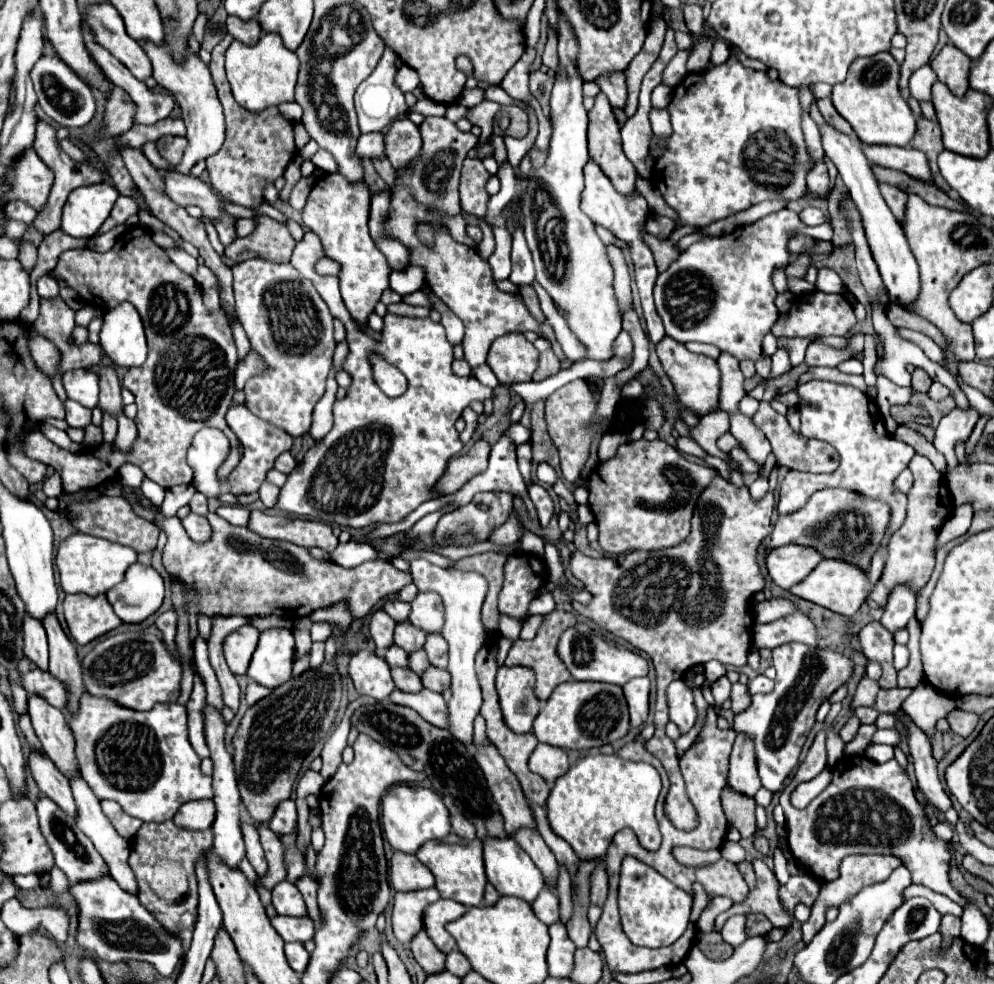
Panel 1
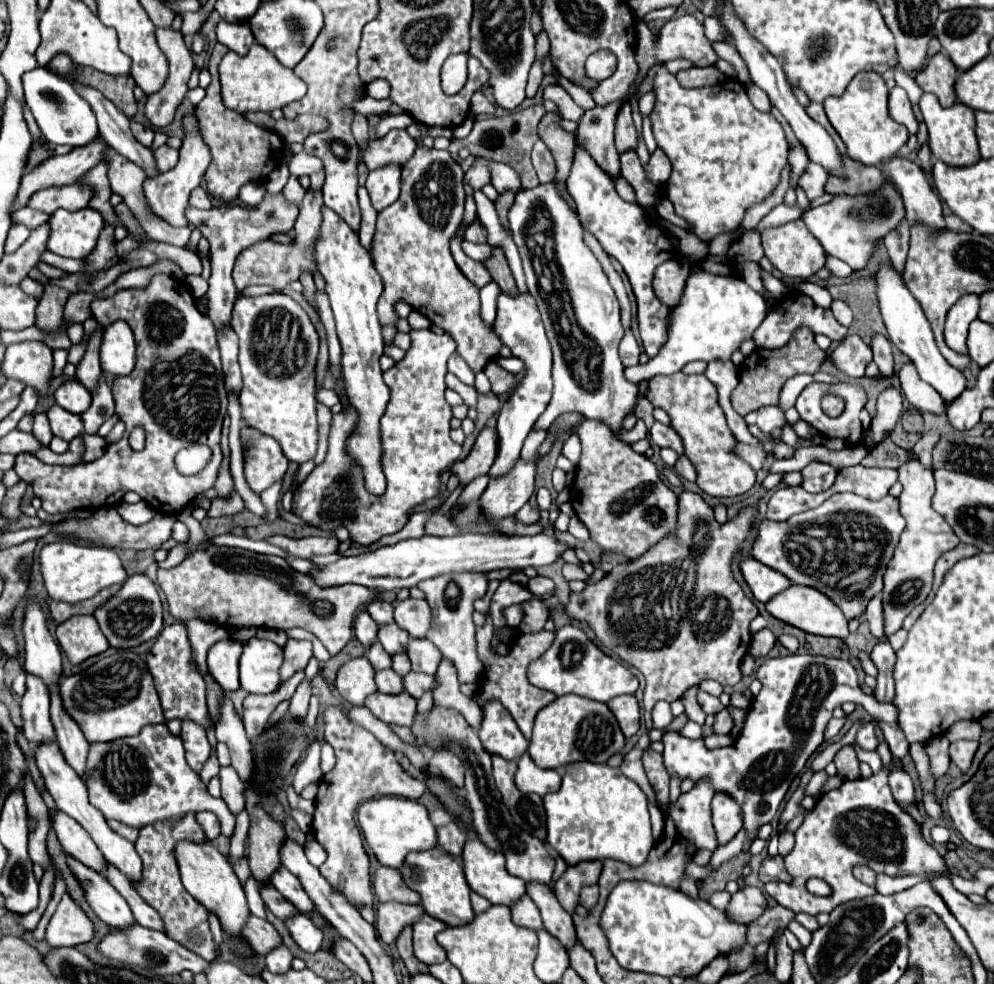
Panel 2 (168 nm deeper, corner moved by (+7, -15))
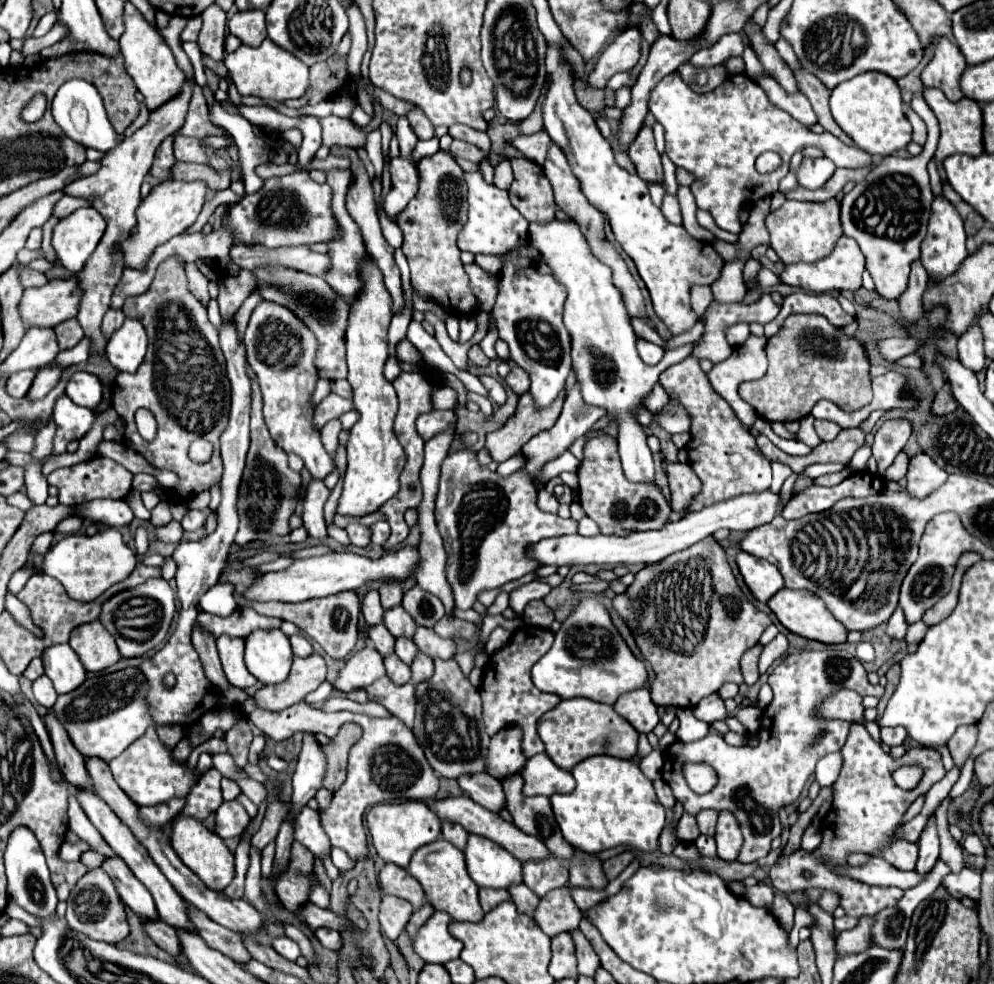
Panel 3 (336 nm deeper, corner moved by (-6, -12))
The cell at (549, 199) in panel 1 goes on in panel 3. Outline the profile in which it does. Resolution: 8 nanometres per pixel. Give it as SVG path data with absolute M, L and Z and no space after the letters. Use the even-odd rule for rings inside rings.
M558 218L548 222L530 222L528 242L534 246L544 262L550 266L552 276L566 288L564 302L564 326L572 340L572 370L582 398L590 406L604 408L608 416L618 424L620 460L628 480L642 482L654 480L652 452L646 444L646 434L638 422L636 410L644 408L644 400L650 396L658 376L672 364L682 362L690 344L668 350L660 364L646 366L636 352L636 334L630 324L630 314L624 304L620 288L612 282L612 270L602 264L582 234L580 226L572 218Z

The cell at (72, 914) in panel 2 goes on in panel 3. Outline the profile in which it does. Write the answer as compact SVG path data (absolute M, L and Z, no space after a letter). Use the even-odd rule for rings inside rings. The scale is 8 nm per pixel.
M94 868L94 870L86 872L82 876L82 880L78 880L78 884L74 886L74 892L70 894L70 900L68 900L66 922L68 922L70 930L80 932L92 940L104 940L104 942L116 944L128 936L128 922L126 922L126 914L122 908L122 900L118 896L112 880L106 876L106 872L102 872L102 868Z

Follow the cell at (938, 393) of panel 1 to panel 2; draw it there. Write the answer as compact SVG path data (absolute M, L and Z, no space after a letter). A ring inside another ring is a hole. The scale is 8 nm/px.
M912 363L904 365L898 373L900 389L905 398L919 411L941 413L946 405L939 393L921 380Z

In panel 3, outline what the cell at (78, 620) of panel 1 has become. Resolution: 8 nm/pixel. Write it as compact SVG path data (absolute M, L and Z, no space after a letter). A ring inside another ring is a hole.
M100 620L74 628L70 634L70 646L88 672L106 670L120 658L118 646L114 644L114 636L106 632Z

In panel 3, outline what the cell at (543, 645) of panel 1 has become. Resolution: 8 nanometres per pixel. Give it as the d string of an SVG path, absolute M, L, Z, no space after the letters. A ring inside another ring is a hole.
M524 624L522 628L518 628L512 634L510 644L506 648L502 648L500 652L492 654L484 666L484 680L480 686L480 696L482 696L482 704L484 704L482 718L486 724L486 732L490 736L494 736L504 726L520 726L524 730L522 750L524 750L526 758L532 758L534 754L544 752L544 742L540 740L540 736L536 732L538 720L544 712L552 710L562 700L554 694L540 692L532 684L532 678L530 678L532 664L538 662L552 648L552 642L554 642L554 632L550 632L546 628L536 628L536 626Z

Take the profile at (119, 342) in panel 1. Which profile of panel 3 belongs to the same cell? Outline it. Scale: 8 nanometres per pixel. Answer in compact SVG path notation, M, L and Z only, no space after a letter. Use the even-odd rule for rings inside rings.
M128 318L120 330L106 344L106 356L110 364L120 372L136 372L144 360L148 346L146 330L138 320Z

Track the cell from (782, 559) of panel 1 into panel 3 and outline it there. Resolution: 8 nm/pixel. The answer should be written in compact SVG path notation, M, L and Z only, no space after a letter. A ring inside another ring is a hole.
M740 552L736 556L736 562L744 576L744 582L760 602L768 602L778 590L784 588L782 574L768 560L756 558L748 552Z

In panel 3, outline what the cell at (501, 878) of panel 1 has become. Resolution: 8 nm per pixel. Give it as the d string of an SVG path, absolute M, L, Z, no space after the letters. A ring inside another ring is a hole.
M470 834L464 854L468 874L480 888L508 890L522 884L522 862L492 840Z

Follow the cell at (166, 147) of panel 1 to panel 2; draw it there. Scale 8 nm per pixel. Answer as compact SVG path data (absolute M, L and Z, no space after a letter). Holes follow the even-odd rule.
M169 145L159 147L157 151L153 151L153 155L157 159L157 169L161 173L167 173L169 169L173 169L177 165L177 159L179 159L179 151L177 149L171 149Z

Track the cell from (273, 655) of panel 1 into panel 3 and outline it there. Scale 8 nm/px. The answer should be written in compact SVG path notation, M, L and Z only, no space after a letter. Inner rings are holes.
M258 630L246 638L246 666L262 684L280 684L292 666L290 640L282 630Z

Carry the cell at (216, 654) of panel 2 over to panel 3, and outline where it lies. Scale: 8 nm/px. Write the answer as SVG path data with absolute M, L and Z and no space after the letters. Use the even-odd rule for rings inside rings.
M220 636L216 640L216 644L218 644L218 654L220 654L222 668L224 668L228 682L236 688L242 688L242 690L248 686L254 686L256 680L244 664L244 640Z

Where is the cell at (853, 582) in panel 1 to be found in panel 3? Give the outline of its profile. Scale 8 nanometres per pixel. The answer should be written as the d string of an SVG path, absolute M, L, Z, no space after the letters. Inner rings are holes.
M782 588L780 592L776 592L772 596L768 606L778 616L778 620L794 634L800 634L804 638L812 638L812 640L818 640L818 642L826 642L826 644L840 644L840 642L846 642L846 638L848 638L846 626L842 626L832 616L832 612L826 608L824 600L818 598L810 590L788 590L788 588Z

